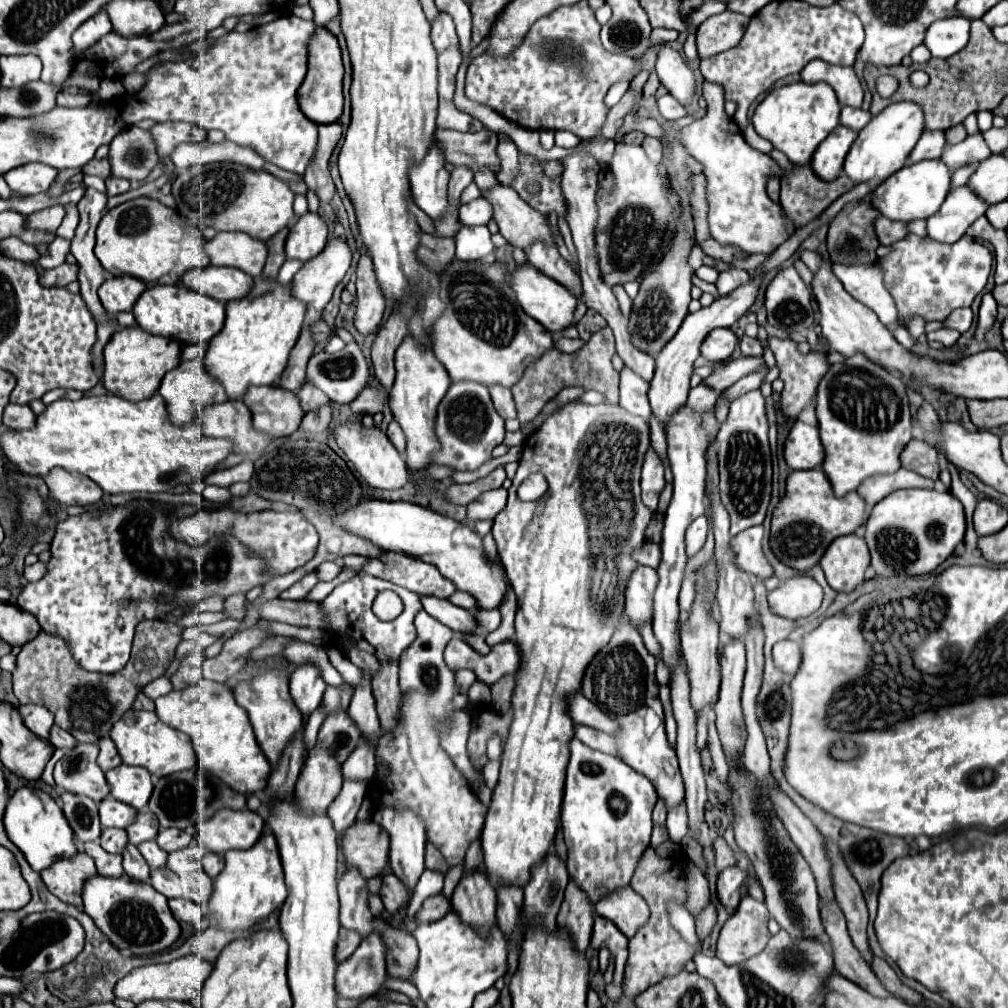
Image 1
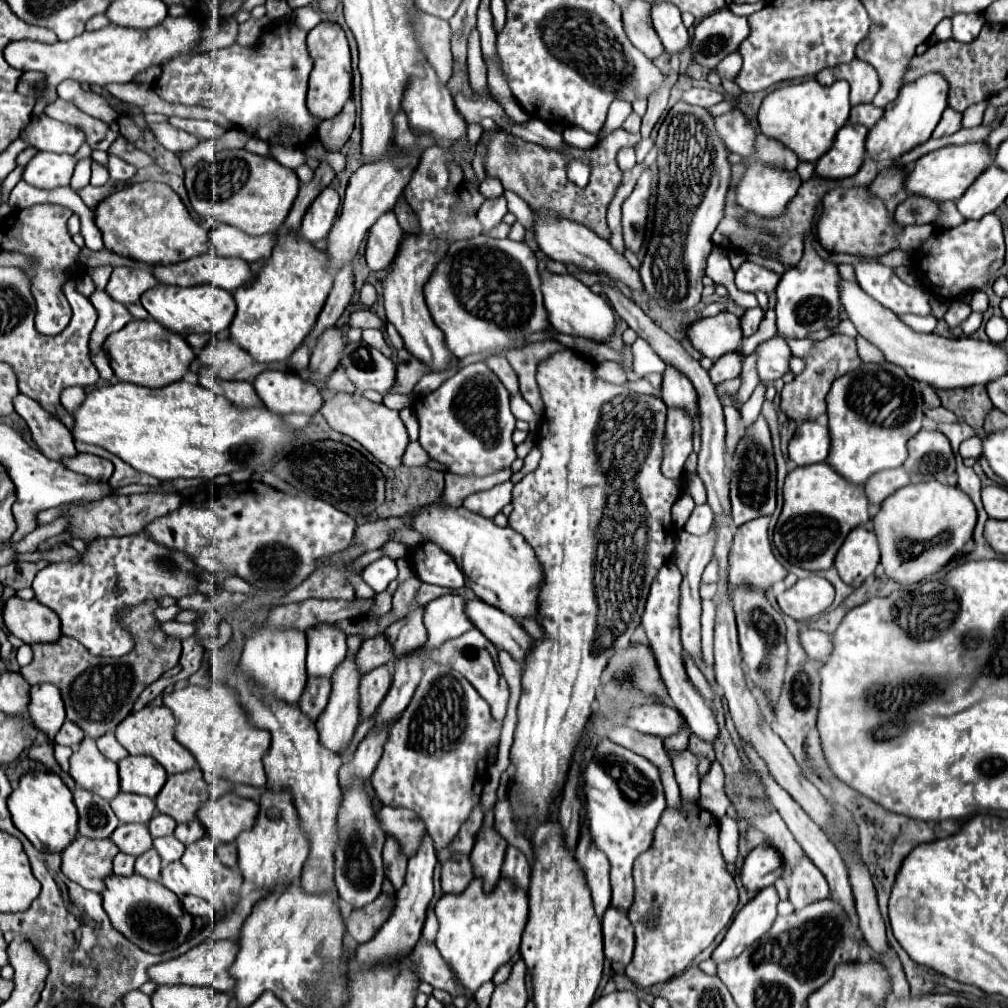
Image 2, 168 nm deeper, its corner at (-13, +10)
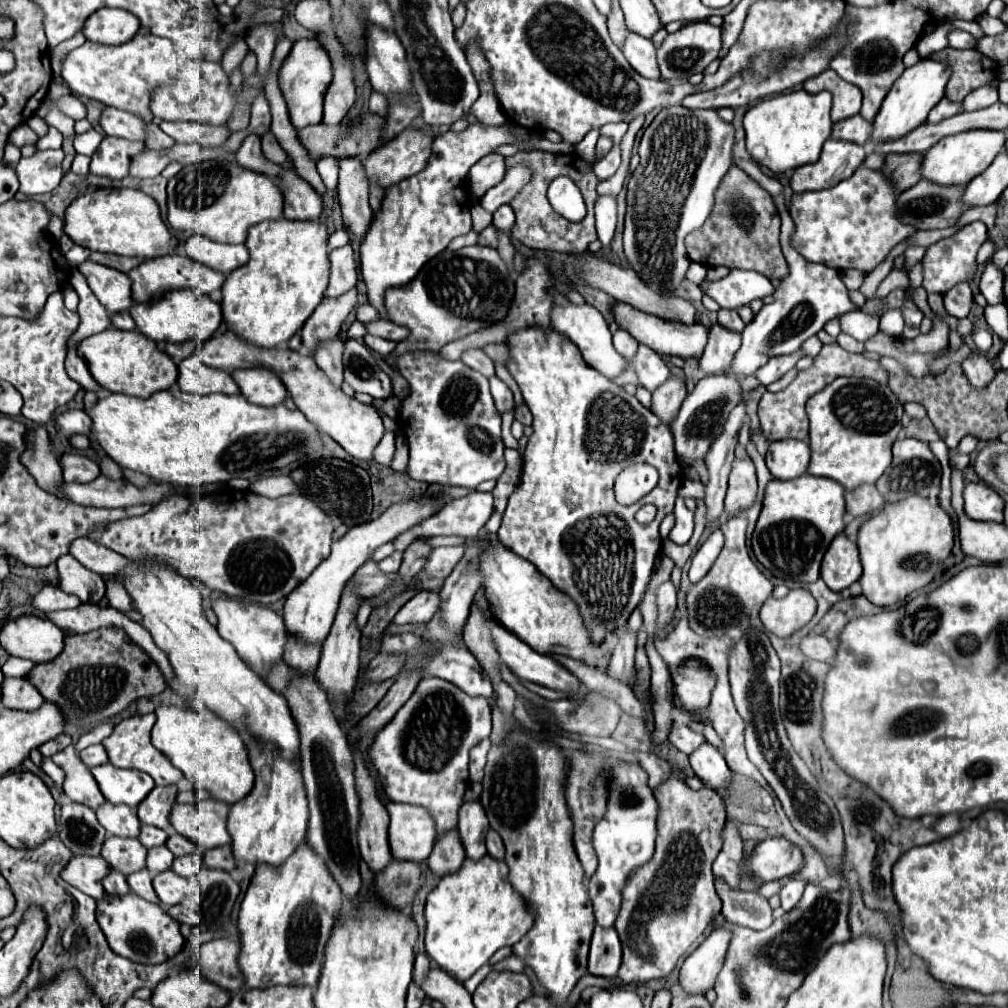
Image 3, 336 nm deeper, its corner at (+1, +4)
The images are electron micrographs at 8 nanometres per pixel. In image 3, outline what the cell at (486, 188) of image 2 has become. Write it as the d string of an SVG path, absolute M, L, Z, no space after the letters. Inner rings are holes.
M490 153L472 165L470 175L468 175L468 183L470 183L470 191L478 199L490 187L494 187L496 183L500 183L504 179L504 175L506 175L506 163L504 161L506 161L506 157L502 157L498 153Z

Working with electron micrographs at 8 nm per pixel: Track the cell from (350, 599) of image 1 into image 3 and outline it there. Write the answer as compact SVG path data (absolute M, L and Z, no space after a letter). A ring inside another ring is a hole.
M394 551L390 557L386 557L384 561L378 563L378 567L384 571L384 573L396 573L400 569L400 563L402 563L402 553L400 551Z

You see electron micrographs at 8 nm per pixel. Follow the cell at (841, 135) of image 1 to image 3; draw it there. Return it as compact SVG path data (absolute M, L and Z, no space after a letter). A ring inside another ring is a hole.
M828 139L816 163L802 165L794 171L790 187L794 189L794 193L834 187L842 179L850 177L862 165L864 157L866 157L864 147L848 141Z

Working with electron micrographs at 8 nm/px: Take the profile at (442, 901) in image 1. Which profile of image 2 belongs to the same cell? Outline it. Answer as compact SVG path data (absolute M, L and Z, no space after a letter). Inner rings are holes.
M456 855L442 865L442 893L462 893L474 879L468 857Z

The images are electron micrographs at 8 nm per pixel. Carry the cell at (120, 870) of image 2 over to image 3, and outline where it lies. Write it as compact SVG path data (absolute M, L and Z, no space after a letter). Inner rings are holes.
M112 869L112 873L102 881L102 885L104 885L104 889L106 889L106 893L108 895L126 895L126 893L130 893L130 887L128 887L128 883L126 883L126 877L122 875L122 873L118 873L118 871L114 871Z

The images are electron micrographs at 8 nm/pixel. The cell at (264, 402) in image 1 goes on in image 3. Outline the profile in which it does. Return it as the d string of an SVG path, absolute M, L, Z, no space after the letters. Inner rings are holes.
M258 367L246 371L232 371L232 379L238 383L240 393L254 405L274 407L284 403L286 399L284 383L268 369Z

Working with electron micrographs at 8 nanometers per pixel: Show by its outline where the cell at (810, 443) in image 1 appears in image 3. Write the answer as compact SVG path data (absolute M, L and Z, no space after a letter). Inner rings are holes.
M784 439L770 443L766 465L778 479L794 479L806 473L810 463L810 447L804 441Z

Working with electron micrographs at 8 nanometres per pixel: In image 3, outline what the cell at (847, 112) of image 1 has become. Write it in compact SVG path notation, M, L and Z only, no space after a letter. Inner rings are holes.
M860 115L844 119L832 127L832 139L842 139L848 143L866 145L870 135L872 135L872 123L868 123Z

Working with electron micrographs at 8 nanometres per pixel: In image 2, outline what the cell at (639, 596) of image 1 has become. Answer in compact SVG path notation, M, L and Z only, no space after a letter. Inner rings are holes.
M668 561L662 565L662 569L656 575L656 581L650 587L648 593L648 601L646 601L646 609L642 615L642 627L644 633L648 637L648 643L656 655L658 667L660 667L660 675L668 687L668 693L674 701L674 707L684 715L688 727L692 733L696 733L698 737L706 739L706 741L714 741L718 735L718 725L716 719L712 715L712 709L708 705L708 701L702 701L700 695L696 693L694 685L688 681L686 671L684 671L684 661L682 661L682 645L680 645L680 627L678 627L678 599L680 599L680 581L682 575L678 571L678 567Z

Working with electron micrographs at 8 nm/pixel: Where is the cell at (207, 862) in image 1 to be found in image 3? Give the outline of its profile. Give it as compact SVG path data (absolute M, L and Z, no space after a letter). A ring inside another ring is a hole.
M222 845L222 847L214 847L214 849L208 849L204 853L204 863L210 867L210 869L222 869L222 871L232 871L236 867L234 863L234 855L230 851L230 845Z

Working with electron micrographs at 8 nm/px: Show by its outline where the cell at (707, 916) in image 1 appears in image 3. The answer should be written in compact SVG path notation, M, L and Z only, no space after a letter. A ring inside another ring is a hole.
M672 775L668 781L656 787L654 795L660 803L656 853L646 865L636 869L626 883L622 909L614 925L624 951L618 977L626 985L670 975L676 961L706 931L712 915L722 909L712 875L712 861L722 847L722 827L726 823L722 797L708 787L698 791L690 789L678 775ZM644 905L680 907L670 911L654 907L646 911L648 921L644 923Z

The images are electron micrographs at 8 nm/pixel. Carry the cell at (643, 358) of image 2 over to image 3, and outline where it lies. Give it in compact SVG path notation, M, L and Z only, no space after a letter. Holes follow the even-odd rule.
M618 329L614 333L614 347L620 355L624 355L626 359L632 359L636 349L638 349L638 341L630 333L626 333L624 329Z

